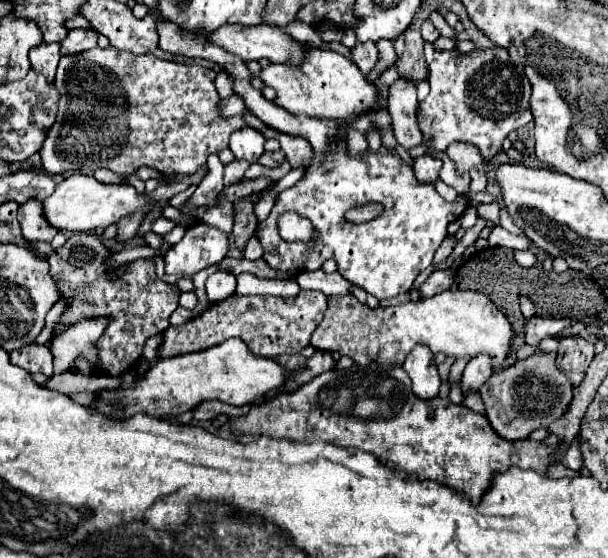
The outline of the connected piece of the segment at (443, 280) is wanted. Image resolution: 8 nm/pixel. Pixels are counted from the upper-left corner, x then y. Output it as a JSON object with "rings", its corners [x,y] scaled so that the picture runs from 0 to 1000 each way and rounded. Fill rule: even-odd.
{"rings":[[[719,482],[719,486],[712,486],[712,489],[702,496],[702,504],[689,514],[692,532],[712,532],[712,529],[738,518],[742,507],[745,507],[745,496],[748,496],[748,493],[745,493],[742,482],[732,482],[732,486],[722,486],[722,482]]]}

